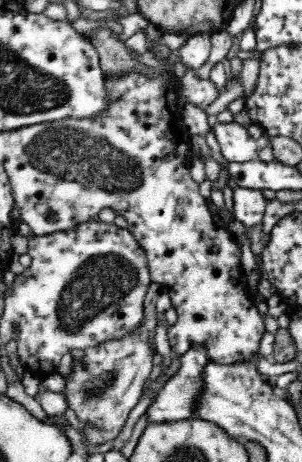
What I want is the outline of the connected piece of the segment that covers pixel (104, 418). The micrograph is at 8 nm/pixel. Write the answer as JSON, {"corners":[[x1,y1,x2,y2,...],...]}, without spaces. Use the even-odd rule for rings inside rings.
{"corners":[[149,285,139,326,129,330,125,336,104,340,97,346,88,346,73,357,73,372,71,376,64,377,64,389,59,393,64,395,67,406,82,424,93,424,92,429,86,431,91,444,105,444,113,440,143,395,143,386,149,380,154,366,153,356,157,353,154,344,157,328,156,302,162,292,161,285]]}

